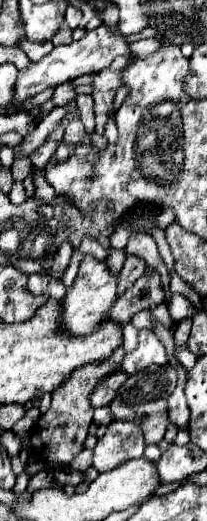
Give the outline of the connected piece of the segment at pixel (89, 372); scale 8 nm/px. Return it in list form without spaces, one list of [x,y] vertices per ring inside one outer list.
[[[119,346],[107,360],[103,360],[101,364],[81,366],[79,370],[71,372],[71,378],[67,378],[57,390],[53,390],[51,408],[39,418],[37,430],[33,434],[33,438],[35,438],[33,448],[45,448],[43,456],[47,456],[47,460],[53,462],[55,466],[69,464],[69,460],[83,450],[87,428],[93,420],[93,406],[89,404],[89,394],[91,394],[93,386],[97,384],[97,380],[115,372],[115,368],[123,360],[123,356],[125,356],[125,350],[123,350],[123,346]]]

